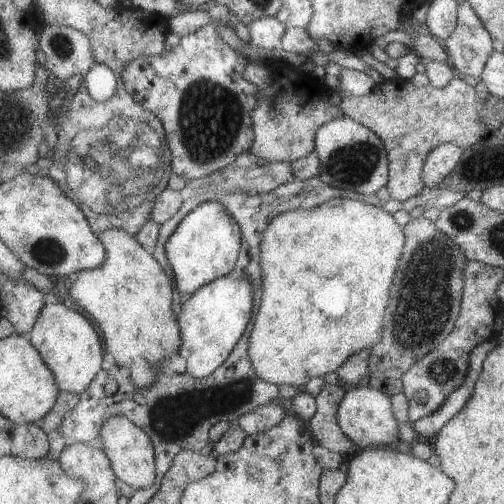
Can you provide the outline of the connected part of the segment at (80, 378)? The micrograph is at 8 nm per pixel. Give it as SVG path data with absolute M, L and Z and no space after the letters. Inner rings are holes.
M51 300L39 313L39 318L29 333L43 360L54 372L61 391L81 394L93 382L103 368L103 342L91 322L65 304Z

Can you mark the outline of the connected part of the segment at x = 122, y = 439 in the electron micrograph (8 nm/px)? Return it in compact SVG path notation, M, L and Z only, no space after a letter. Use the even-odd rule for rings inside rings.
M125 415L111 417L100 432L98 445L110 456L116 475L133 490L150 487L157 478L156 446L150 434Z

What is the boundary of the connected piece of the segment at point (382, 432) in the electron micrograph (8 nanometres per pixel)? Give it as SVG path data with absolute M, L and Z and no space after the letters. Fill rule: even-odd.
M348 387L345 398L341 401L338 417L341 428L346 435L361 448L379 446L401 446L400 422L395 416L391 397L376 388Z

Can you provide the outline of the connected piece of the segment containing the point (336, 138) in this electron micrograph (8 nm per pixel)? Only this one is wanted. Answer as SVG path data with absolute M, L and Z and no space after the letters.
M350 116L330 120L317 131L316 151L321 161L319 176L332 187L374 195L390 181L390 158L384 140Z

